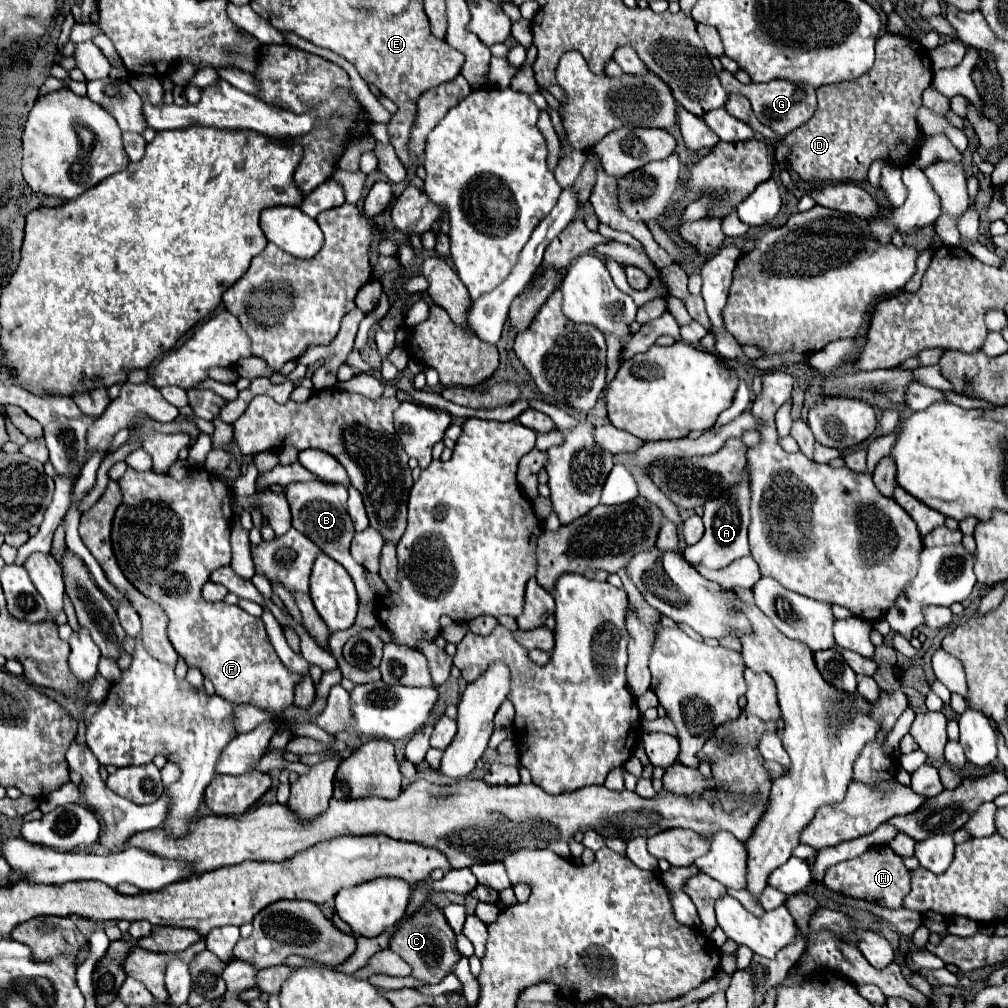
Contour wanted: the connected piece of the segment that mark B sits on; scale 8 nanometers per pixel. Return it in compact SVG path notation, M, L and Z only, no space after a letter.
M311 480L311 482L303 482L303 484L289 484L285 488L285 492L287 492L289 506L291 506L293 526L301 534L309 536L327 556L331 556L335 562L339 562L349 572L349 576L355 582L361 606L367 606L367 604L375 602L375 592L371 590L371 586L367 582L365 568L355 564L355 560L351 558L351 552L349 552L349 544L353 540L355 528L353 528L353 522L347 514L347 488L345 486L323 484L321 480Z

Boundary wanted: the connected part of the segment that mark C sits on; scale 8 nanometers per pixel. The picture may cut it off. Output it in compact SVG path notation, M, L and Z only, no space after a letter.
M431 902L421 904L421 908L395 930L393 938L389 940L389 948L413 968L413 978L419 978L427 984L441 982L461 958L455 948L455 932L451 930L443 910Z

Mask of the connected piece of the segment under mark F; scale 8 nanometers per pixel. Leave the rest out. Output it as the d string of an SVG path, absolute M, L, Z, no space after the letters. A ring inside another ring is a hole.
M127 468L127 472L123 474L123 478L119 480L119 486L121 486L121 492L123 492L123 500L115 512L115 518L113 518L113 530L111 530L111 542L113 542L113 552L115 552L115 558L123 570L123 574L127 576L127 580L131 580L131 584L143 592L147 598L155 600L157 604L163 606L163 610L167 612L169 616L169 636L171 636L171 644L173 648L177 650L179 656L185 658L187 666L197 666L215 686L215 692L227 700L237 700L239 704L255 704L259 708L265 708L265 710L271 710L271 712L277 712L285 706L291 706L293 704L293 688L295 684L301 680L299 674L293 674L289 672L283 662L279 660L279 656L275 654L269 638L267 638L267 632L265 632L265 626L261 622L261 618L255 618L255 616L249 616L245 610L241 610L239 606L227 606L225 602L205 602L201 598L201 588L203 584L209 580L209 574L217 568L223 568L223 566L229 566L231 562L231 544L229 544L229 536L231 536L231 518L233 518L233 490L229 488L227 482L221 482L219 476L207 472L205 468L193 468L193 474L189 472L183 480L175 480L173 476L169 474L155 474L155 472L139 472L135 468Z

